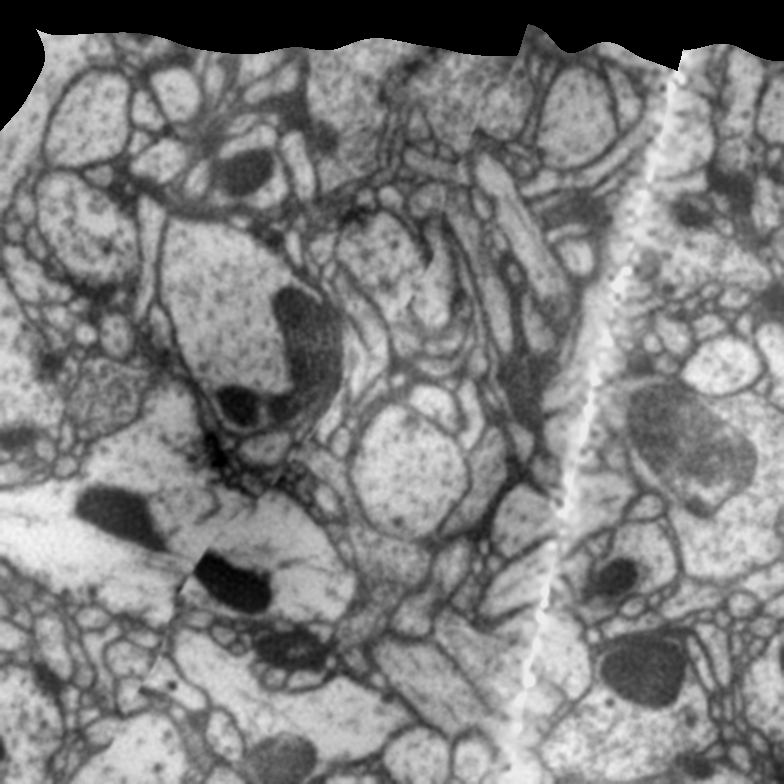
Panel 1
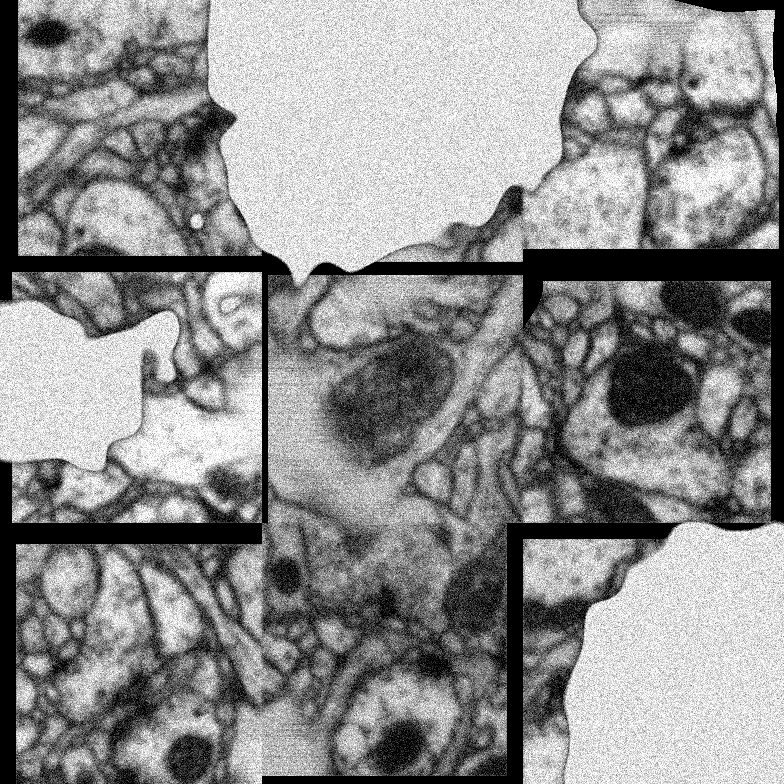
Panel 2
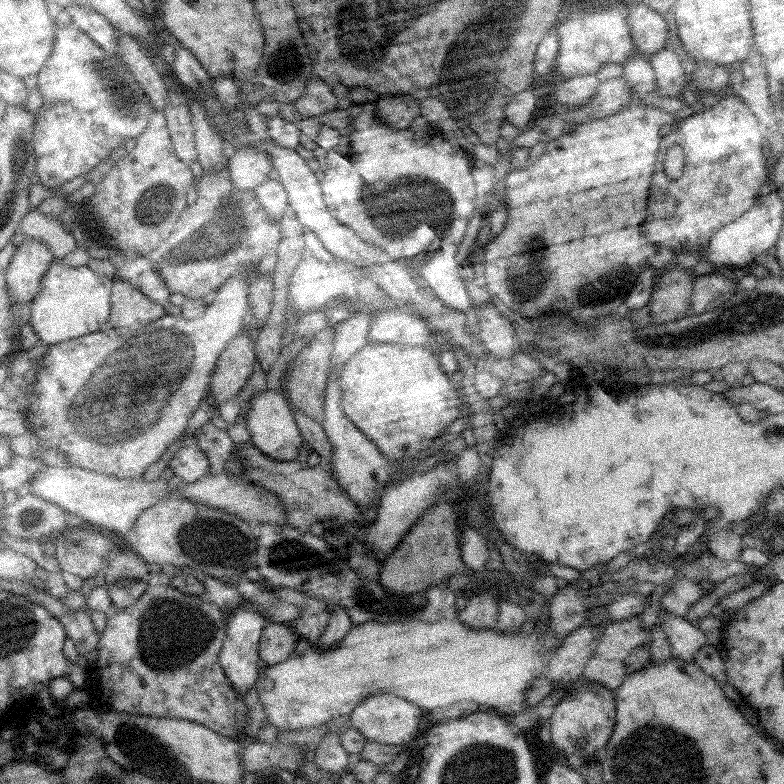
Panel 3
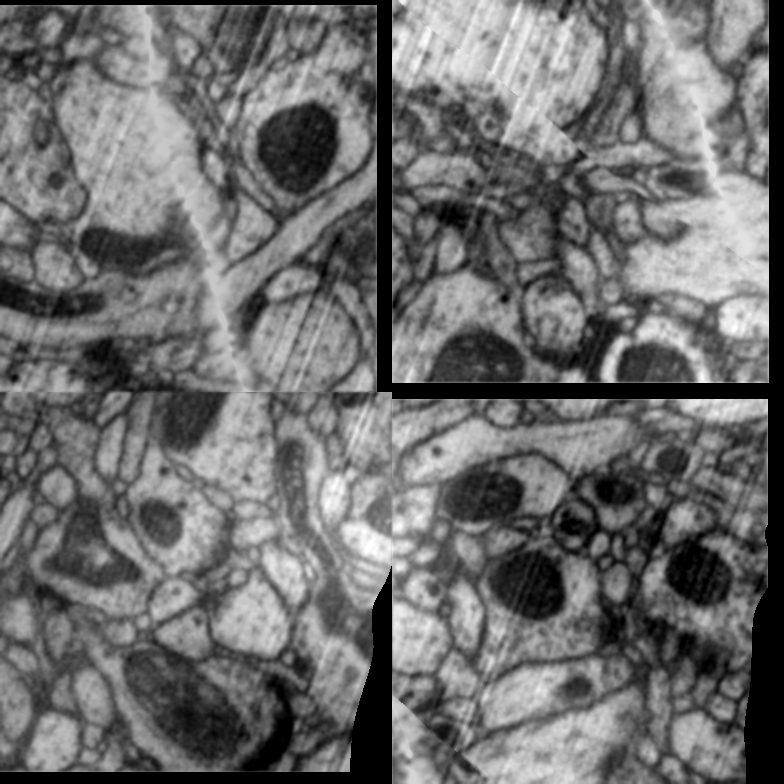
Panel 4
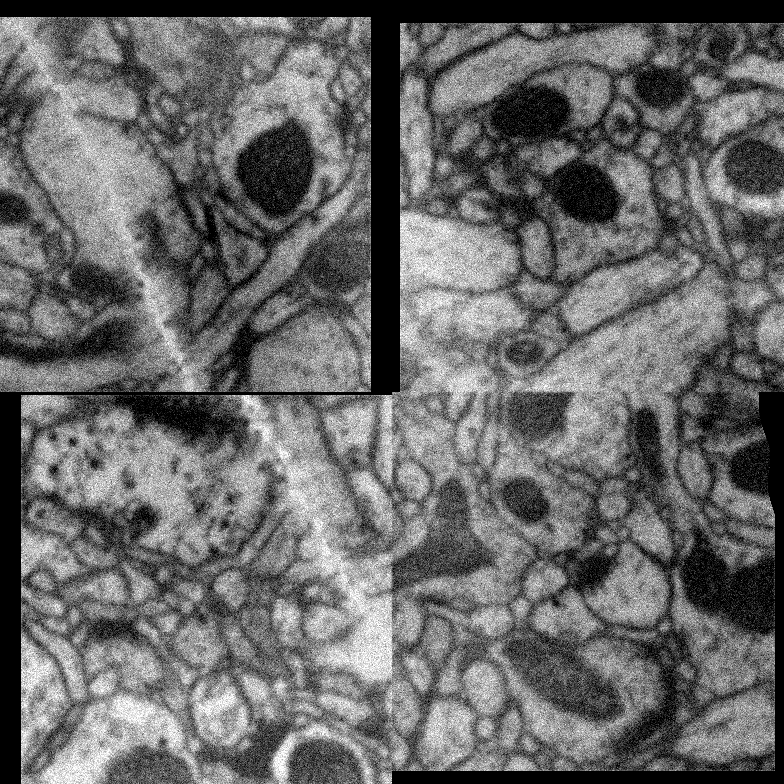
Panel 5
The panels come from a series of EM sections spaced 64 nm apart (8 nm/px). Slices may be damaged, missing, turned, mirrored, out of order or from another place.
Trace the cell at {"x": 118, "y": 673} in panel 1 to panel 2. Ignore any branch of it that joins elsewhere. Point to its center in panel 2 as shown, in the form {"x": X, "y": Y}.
{"x": 89, "y": 104}

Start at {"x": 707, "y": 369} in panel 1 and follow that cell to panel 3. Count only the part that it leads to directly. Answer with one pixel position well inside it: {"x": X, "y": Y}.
{"x": 72, "y": 303}

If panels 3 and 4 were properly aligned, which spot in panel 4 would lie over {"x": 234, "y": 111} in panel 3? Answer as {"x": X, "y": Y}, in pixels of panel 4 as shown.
{"x": 79, "y": 437}

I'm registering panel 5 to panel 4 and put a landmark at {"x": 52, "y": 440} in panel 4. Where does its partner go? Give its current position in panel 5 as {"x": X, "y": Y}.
{"x": 408, "y": 439}

